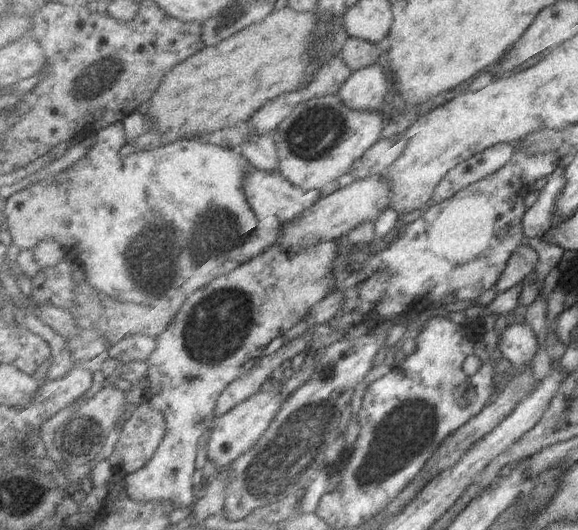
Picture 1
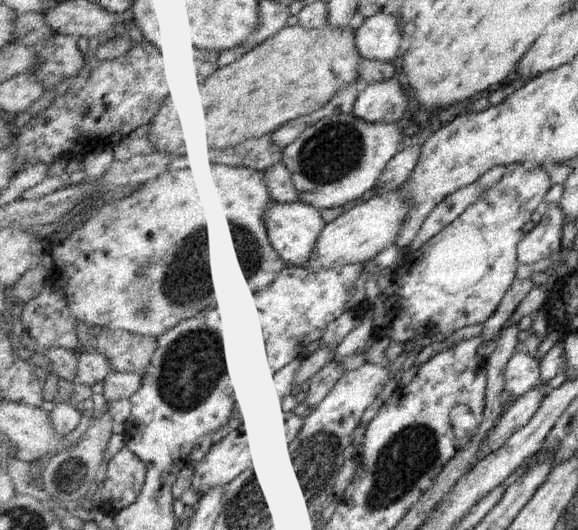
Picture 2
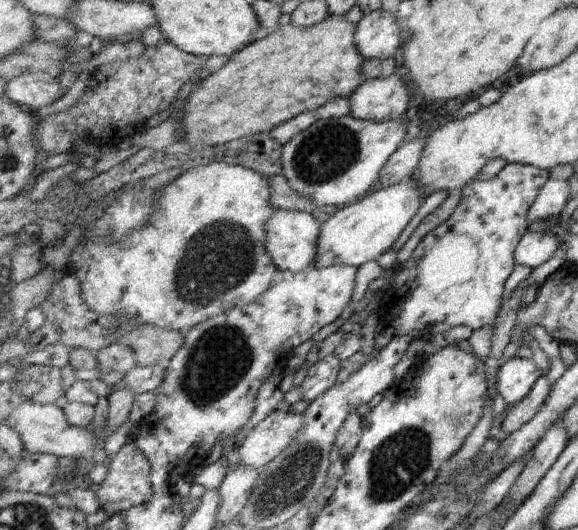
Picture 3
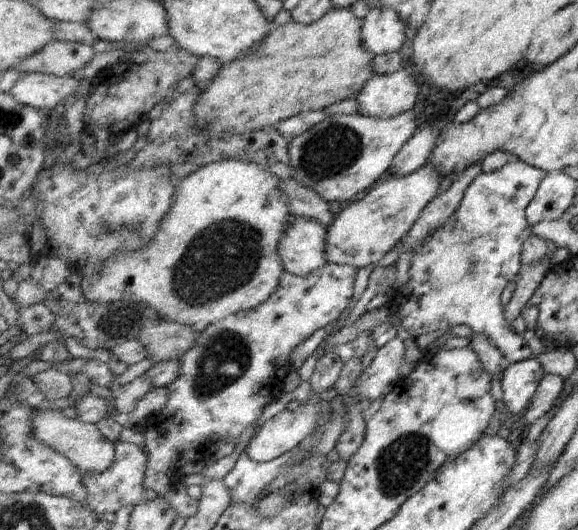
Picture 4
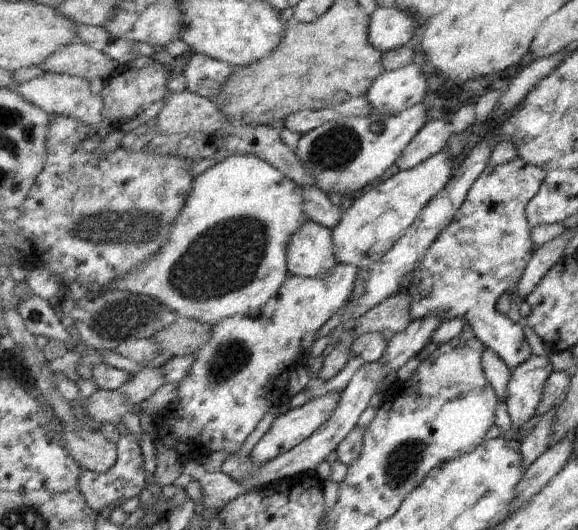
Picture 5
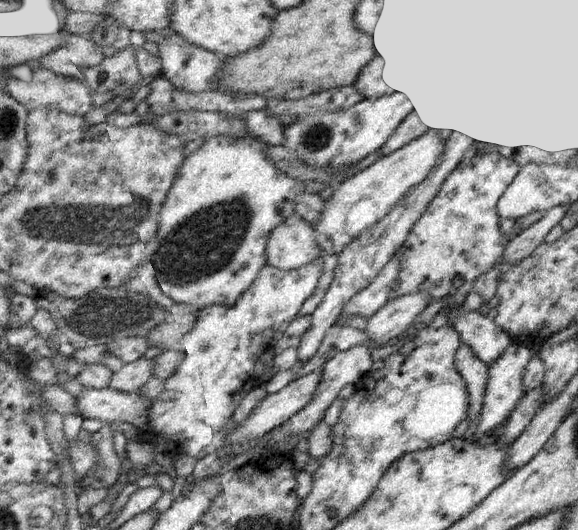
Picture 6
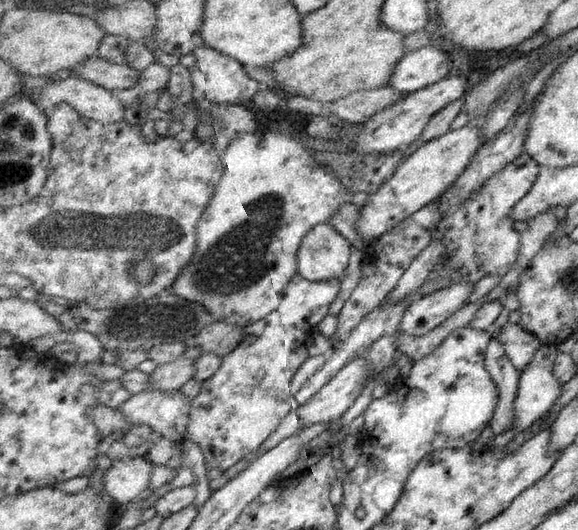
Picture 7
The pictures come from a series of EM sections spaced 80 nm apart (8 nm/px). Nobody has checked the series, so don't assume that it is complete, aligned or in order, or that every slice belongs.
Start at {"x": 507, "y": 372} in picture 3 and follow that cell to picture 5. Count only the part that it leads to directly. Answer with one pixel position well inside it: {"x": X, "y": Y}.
{"x": 527, "y": 384}

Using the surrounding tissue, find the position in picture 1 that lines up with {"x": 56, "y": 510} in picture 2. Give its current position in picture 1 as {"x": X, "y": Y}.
{"x": 68, "y": 470}

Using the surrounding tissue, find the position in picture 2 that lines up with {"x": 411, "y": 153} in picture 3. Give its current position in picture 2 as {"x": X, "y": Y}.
{"x": 419, "y": 151}

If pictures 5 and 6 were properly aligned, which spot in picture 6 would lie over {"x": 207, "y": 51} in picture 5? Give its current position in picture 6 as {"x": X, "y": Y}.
{"x": 185, "y": 38}

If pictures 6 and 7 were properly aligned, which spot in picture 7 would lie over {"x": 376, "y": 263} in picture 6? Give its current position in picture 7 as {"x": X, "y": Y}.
{"x": 400, "y": 265}

